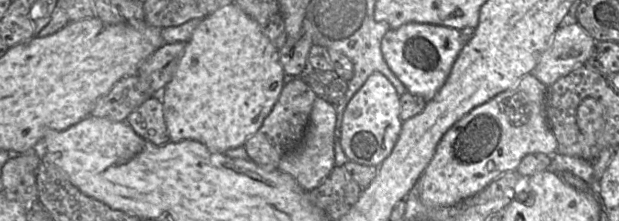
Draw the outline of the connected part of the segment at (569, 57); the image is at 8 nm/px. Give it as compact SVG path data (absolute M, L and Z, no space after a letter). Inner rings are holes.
M564 23L555 31L532 74L549 87L577 66L586 64L597 42L579 23Z

